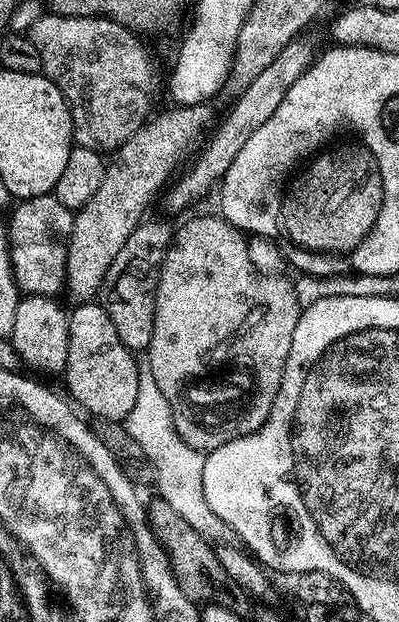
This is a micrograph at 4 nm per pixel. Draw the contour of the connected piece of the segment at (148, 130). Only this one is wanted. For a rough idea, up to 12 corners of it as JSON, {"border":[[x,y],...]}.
{"border":[[209,104],[169,106],[112,153],[73,218],[64,286],[100,293]]}

